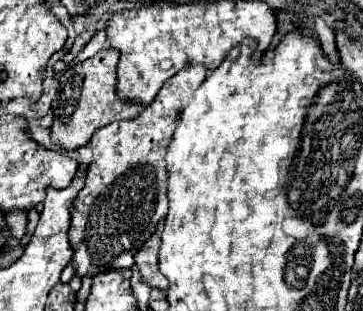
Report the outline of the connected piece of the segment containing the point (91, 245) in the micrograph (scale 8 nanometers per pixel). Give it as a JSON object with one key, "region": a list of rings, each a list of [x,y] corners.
{"region":[[[186,67],[164,83],[154,103],[146,107],[142,115],[138,115],[138,119],[116,121],[112,125],[98,129],[92,135],[90,149],[94,157],[86,171],[86,183],[72,203],[74,211],[72,211],[72,225],[68,231],[68,239],[74,249],[72,265],[76,269],[76,277],[84,277],[84,275],[94,277],[110,269],[130,269],[134,265],[134,255],[138,247],[142,247],[142,243],[156,231],[156,225],[160,223],[160,219],[166,217],[166,211],[168,211],[166,169],[162,163],[164,153],[166,153],[166,143],[170,141],[170,135],[174,133],[174,123],[182,107],[186,105],[194,89],[204,79],[206,79],[206,67]]]}

